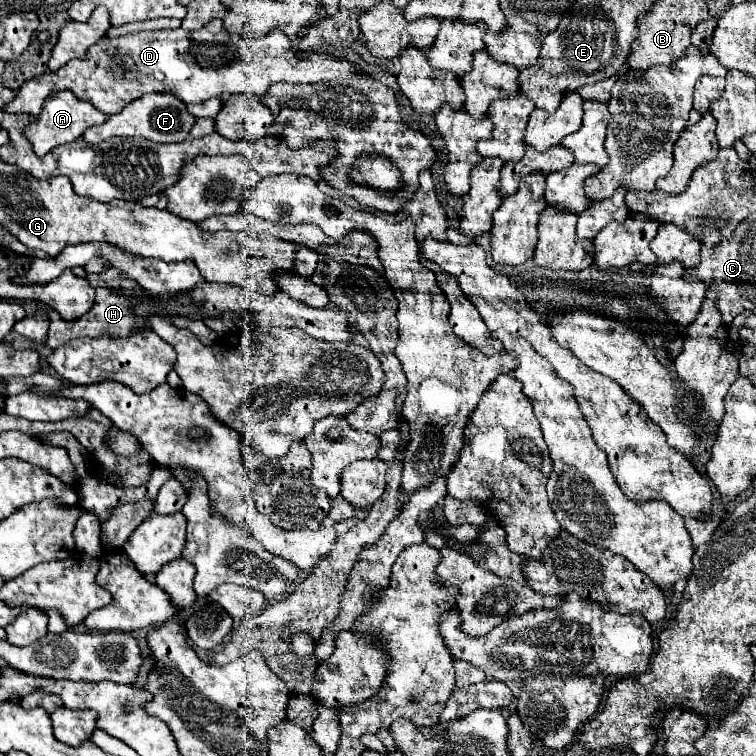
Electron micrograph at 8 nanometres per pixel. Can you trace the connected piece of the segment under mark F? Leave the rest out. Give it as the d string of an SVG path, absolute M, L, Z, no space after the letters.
M152 92L152 94L146 94L138 100L134 100L132 104L126 104L124 110L118 114L112 114L108 118L108 122L88 128L88 132L84 132L84 140L92 146L100 144L112 136L128 136L128 138L142 136L152 142L182 142L188 138L192 124L194 124L194 116L188 114L184 102L180 102L172 94Z

